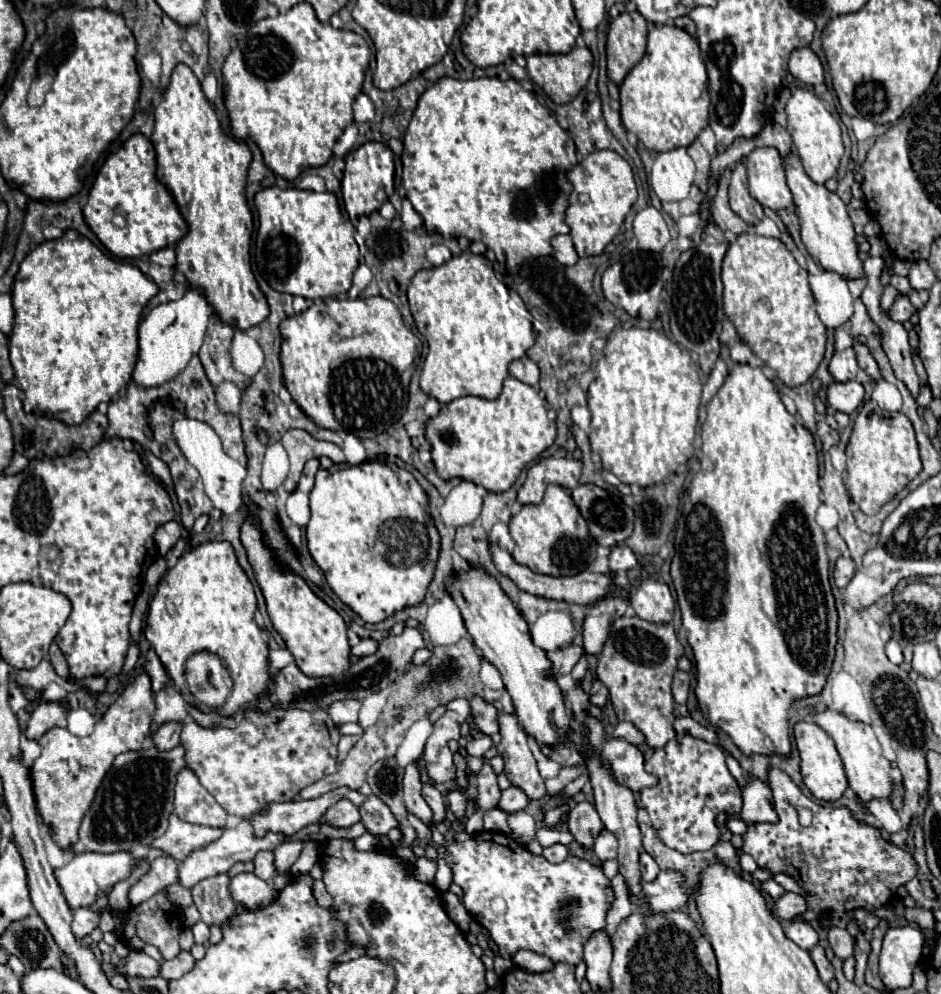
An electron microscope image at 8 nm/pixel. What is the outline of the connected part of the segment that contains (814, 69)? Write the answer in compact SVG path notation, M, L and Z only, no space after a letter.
M798 48L792 52L788 66L790 74L808 86L818 86L824 82L824 68L810 48Z

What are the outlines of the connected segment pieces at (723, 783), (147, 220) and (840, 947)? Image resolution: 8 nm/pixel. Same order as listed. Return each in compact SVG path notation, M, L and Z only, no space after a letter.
M680 736L670 740L664 748L654 750L646 762L646 772L658 776L656 788L640 792L642 808L648 810L652 828L658 838L682 854L696 850L710 850L718 842L716 818L722 812L742 810L742 792L726 768L726 756L716 744L708 744L694 736Z
M134 134L104 162L88 194L84 218L108 252L118 258L138 258L138 250L142 254L152 254L164 246L174 246L188 234L188 224L174 196L156 178L154 146L142 134Z
M830 926L830 930L828 930L828 942L830 942L834 954L838 958L842 958L842 960L852 956L852 952L854 952L854 942L852 942L852 936L848 934L846 928Z

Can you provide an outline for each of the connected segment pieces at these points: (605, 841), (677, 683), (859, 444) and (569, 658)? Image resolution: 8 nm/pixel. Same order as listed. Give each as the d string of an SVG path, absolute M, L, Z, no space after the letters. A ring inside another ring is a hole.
M606 828L600 832L600 836L596 838L596 844L594 844L594 852L596 856L604 862L604 860L610 860L610 858L616 858L616 852L618 850L618 840L612 832L608 832Z
M678 670L678 672L674 674L674 684L672 684L674 702L676 702L676 704L686 704L688 690L690 690L690 674Z
M874 400L864 402L862 410L854 420L852 436L846 446L846 470L848 470L846 488L852 502L864 514L876 514L922 470L912 422L902 412L882 410Z
M576 644L568 646L568 648L560 648L560 652L548 652L548 660L552 662L552 676L560 676L560 674L570 674L570 670L574 668L574 664L580 660L580 656L584 654L584 650Z

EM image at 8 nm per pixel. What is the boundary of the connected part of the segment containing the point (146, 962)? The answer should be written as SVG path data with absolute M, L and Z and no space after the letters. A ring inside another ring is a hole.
M130 950L128 956L124 958L124 964L116 966L118 972L126 972L130 976L142 976L142 978L150 978L150 976L158 976L160 970L160 962L156 962L154 958L146 956L140 950Z

